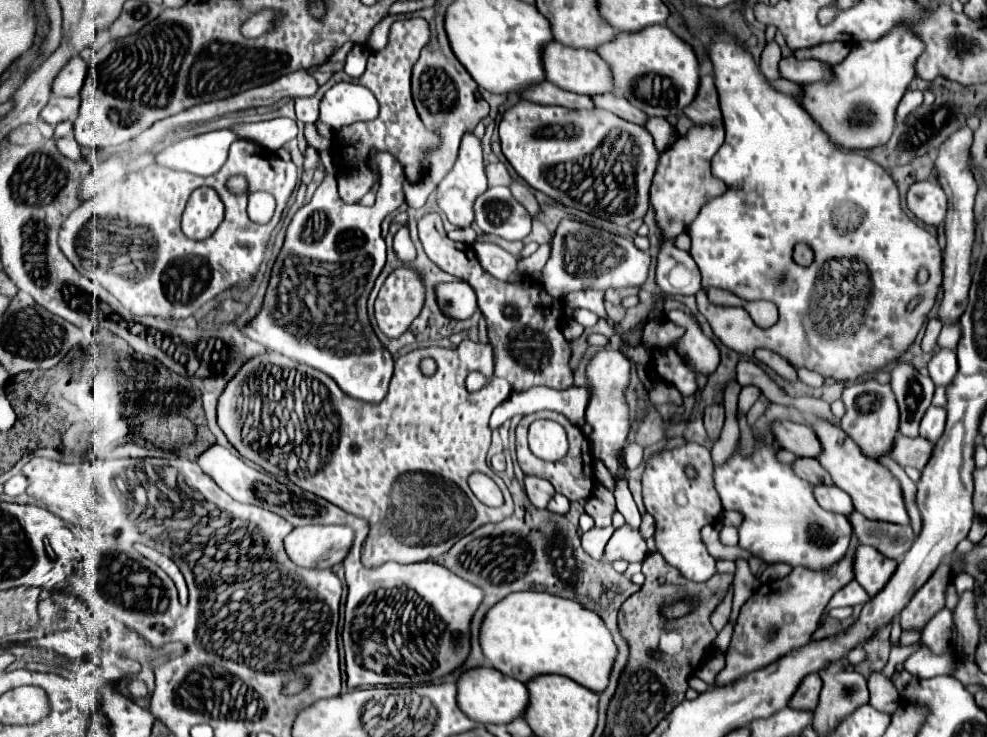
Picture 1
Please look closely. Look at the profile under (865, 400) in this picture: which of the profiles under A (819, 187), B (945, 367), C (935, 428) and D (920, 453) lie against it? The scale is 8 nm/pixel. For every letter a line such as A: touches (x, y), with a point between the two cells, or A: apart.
A: touches (859, 379)
B: apart
C: apart
D: touches (892, 444)

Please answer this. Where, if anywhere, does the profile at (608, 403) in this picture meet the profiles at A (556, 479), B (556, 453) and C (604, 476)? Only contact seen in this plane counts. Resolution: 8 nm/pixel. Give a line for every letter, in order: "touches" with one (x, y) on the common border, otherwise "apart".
A: touches (590, 448)
B: apart
C: touches (606, 467)

